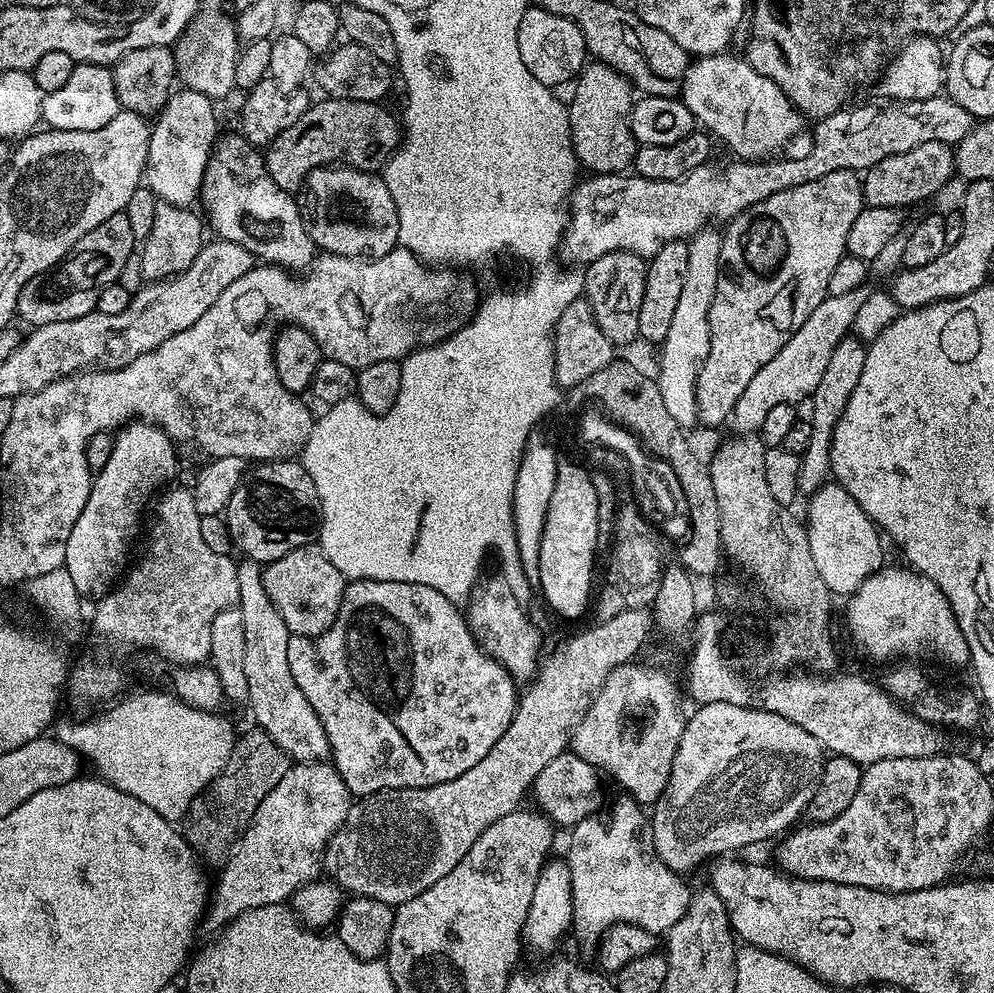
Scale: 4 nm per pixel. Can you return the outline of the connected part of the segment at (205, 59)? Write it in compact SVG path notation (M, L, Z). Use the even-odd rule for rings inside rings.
M207 8L197 12L191 26L174 45L176 74L185 89L206 94L213 102L220 102L236 88L234 66L238 55L238 37L236 25L231 19L224 20L218 9Z

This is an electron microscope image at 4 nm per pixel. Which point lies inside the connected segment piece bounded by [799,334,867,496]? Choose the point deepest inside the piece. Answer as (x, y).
(843, 372)

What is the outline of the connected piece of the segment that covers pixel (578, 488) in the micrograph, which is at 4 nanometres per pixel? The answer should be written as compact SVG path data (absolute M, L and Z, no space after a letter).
M561 459L557 466L557 477L554 481L554 492L550 497L549 510L546 512L545 529L542 530L541 540L541 562L540 562L540 587L539 591L544 592L544 600L557 612L560 616L565 616L568 620L576 620L584 611L589 611L588 599L590 601L594 596L594 588L592 592L592 571L596 568L596 551L598 551L598 494L594 494L594 482L592 481L592 472L589 469L584 469L580 464L571 464L570 461Z

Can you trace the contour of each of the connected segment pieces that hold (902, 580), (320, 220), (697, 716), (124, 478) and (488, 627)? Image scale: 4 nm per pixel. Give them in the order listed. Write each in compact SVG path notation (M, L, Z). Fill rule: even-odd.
M889 566L881 567L879 572L875 572L873 576L867 576L862 582L862 586L858 586L858 590L852 593L848 604L848 628L852 631L852 640L869 656L872 660L892 660L888 662L896 662L901 658L916 658L919 652L940 652L940 656L944 660L949 660L952 664L968 664L970 657L968 654L968 643L962 634L962 630L956 621L954 610L950 606L950 602L946 598L946 594L942 594L942 590L929 576L922 576L919 572L911 567L903 566L904 568L888 568Z
M339 166L316 168L303 182L299 206L310 238L321 253L329 256L377 260L400 243L398 210L383 175Z
M726 702L701 704L695 710L697 712L693 716L691 713L685 719L666 790L650 812L658 858L662 858L672 872L681 874L688 874L704 859L707 861L723 853L720 851L732 840L728 832L736 832L740 828L741 842L756 844L774 835L776 828L787 829L795 825L800 812L802 816L812 803L826 759L826 750L814 734L806 734L802 726L776 712L766 712L756 706L743 708Z
M147 422L129 423L115 433L110 462L106 462L101 472L95 473L90 498L86 498L86 506L82 506L82 514L78 514L78 522L74 522L74 530L70 530L70 539L66 542L63 568L70 574L74 590L78 590L81 598L102 597L121 579L126 568L124 559L128 556L128 543L135 538L136 531L140 528L140 511L147 506L148 499L150 504L153 497L169 483L167 480L176 472L175 447L177 448L177 445L171 436L167 436L155 424Z
M496 580L492 581L487 588L477 589L473 593L475 598L480 600L480 604L476 604L476 612L465 611L465 620L480 648L488 656L499 662L510 673L513 680L528 682L535 677L539 669L542 638L537 626L524 612L523 603L503 581ZM484 600L488 600L488 604L484 604Z

